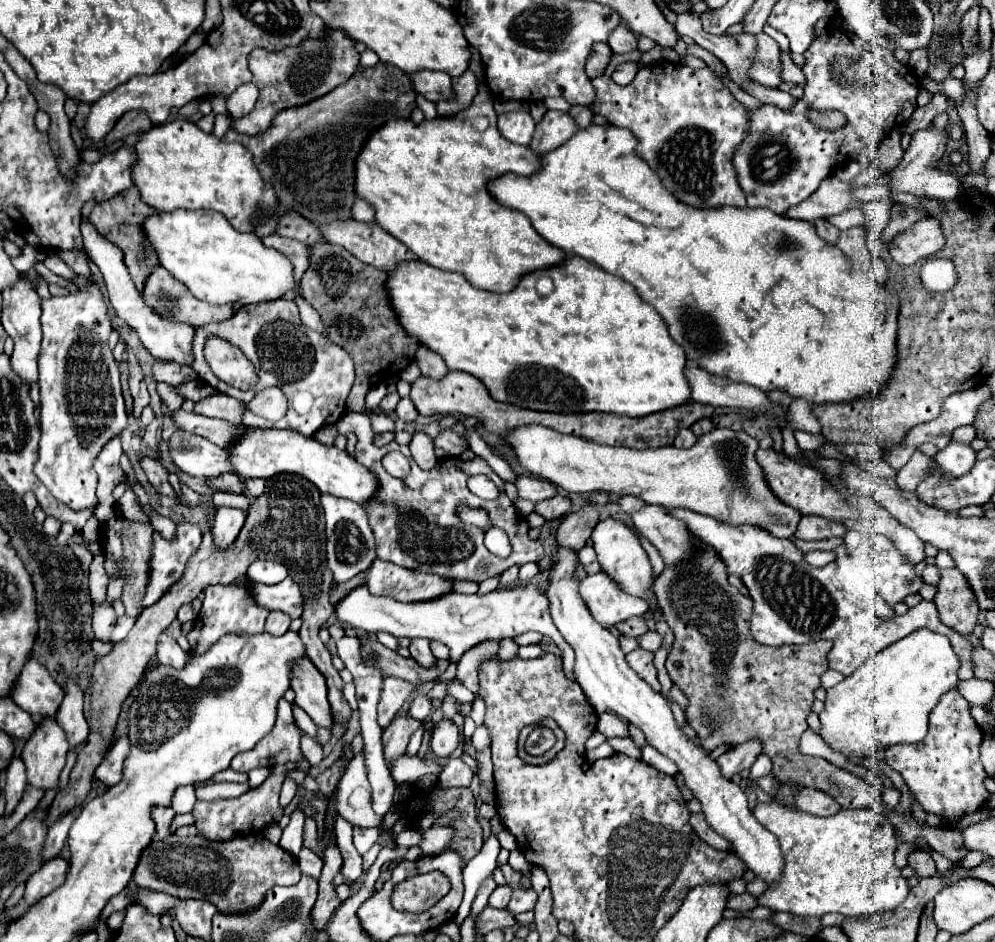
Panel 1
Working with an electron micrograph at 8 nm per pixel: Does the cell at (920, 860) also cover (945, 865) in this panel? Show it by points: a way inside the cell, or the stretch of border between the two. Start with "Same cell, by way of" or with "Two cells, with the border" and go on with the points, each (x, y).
Two cells, with the border (926, 850), (926, 852), (930, 853), (931, 857), (933, 857), (938, 874)

